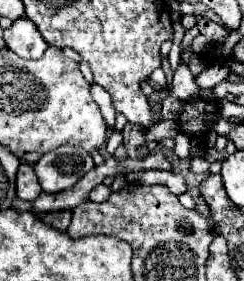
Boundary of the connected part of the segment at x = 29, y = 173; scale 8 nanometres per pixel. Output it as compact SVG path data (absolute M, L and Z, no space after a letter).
M21 164L17 172L17 196L21 200L35 200L41 194L41 186L37 182L37 176L29 164Z

